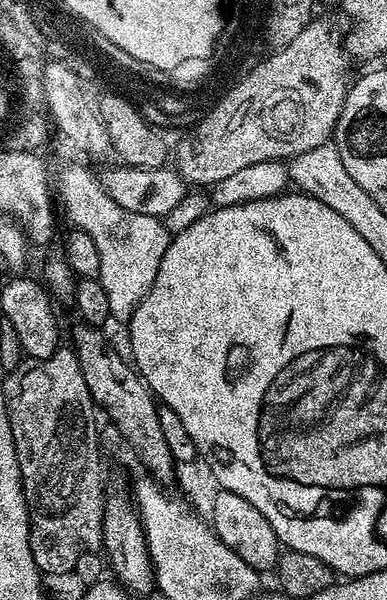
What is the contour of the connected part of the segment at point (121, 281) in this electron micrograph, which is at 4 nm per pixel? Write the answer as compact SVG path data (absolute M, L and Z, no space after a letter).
M68 165L60 173L56 189L60 192L60 205L71 224L86 231L94 243L98 243L98 255L102 255L99 279L106 291L106 300L115 320L127 323L142 303L144 296L152 290L158 267L162 267L162 255L170 240L170 232L163 220L150 215L138 215L126 211L104 190L101 178L96 177L84 165Z

